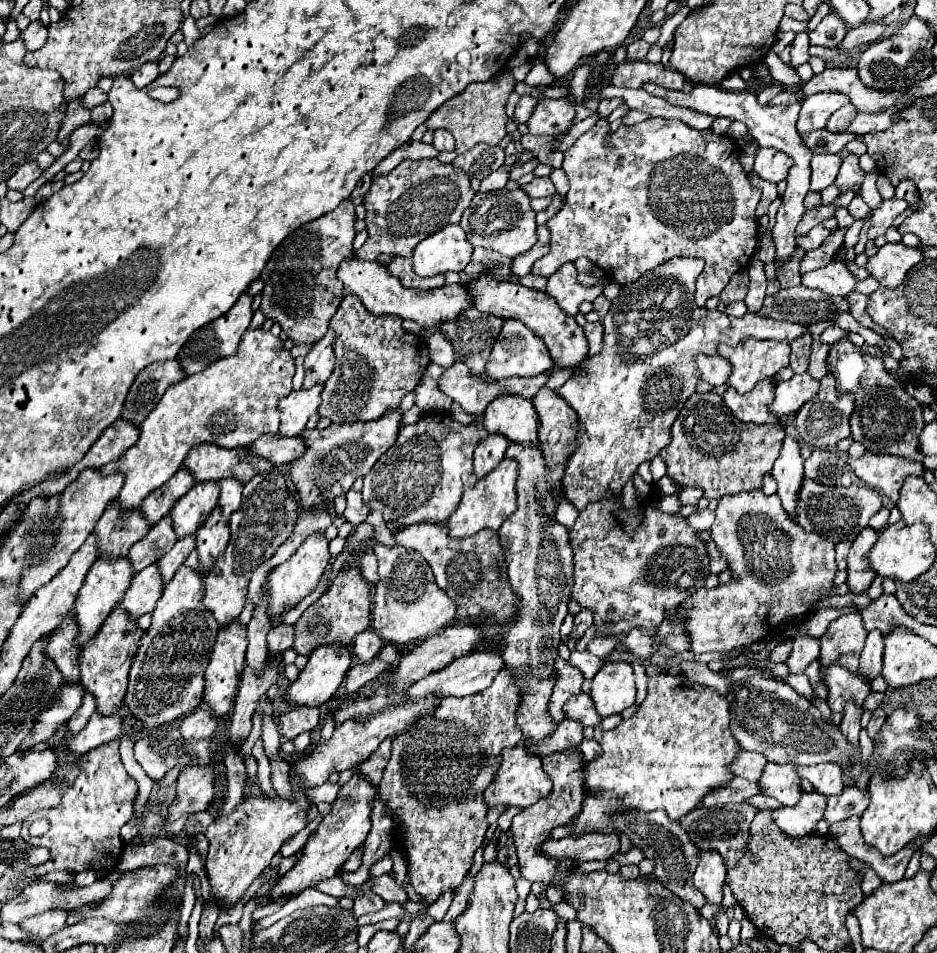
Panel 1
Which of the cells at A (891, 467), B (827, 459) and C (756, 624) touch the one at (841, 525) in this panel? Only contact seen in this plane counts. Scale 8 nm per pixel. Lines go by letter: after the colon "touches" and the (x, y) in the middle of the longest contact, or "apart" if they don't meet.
A: touches (872, 487)
B: touches (825, 484)
C: touches (814, 532)

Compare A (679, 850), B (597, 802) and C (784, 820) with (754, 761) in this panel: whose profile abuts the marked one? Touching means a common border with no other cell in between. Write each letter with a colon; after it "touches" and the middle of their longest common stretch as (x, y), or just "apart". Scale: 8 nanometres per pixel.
A: apart
B: touches (730, 763)
C: apart

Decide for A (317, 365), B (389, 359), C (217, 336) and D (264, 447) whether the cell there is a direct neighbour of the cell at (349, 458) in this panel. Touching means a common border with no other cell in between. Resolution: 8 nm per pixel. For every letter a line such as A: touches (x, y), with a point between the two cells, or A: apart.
A: apart
B: touches (365, 421)
C: apart
D: touches (300, 455)

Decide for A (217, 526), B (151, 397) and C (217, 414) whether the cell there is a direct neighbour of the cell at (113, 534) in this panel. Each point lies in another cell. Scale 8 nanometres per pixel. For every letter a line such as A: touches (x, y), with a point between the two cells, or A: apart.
A: apart
B: apart
C: touches (124, 508)

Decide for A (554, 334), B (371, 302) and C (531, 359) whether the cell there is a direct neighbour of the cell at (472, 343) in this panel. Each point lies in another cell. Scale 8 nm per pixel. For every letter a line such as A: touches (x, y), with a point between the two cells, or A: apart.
A: touches (488, 312)
B: touches (448, 320)
C: touches (492, 347)

